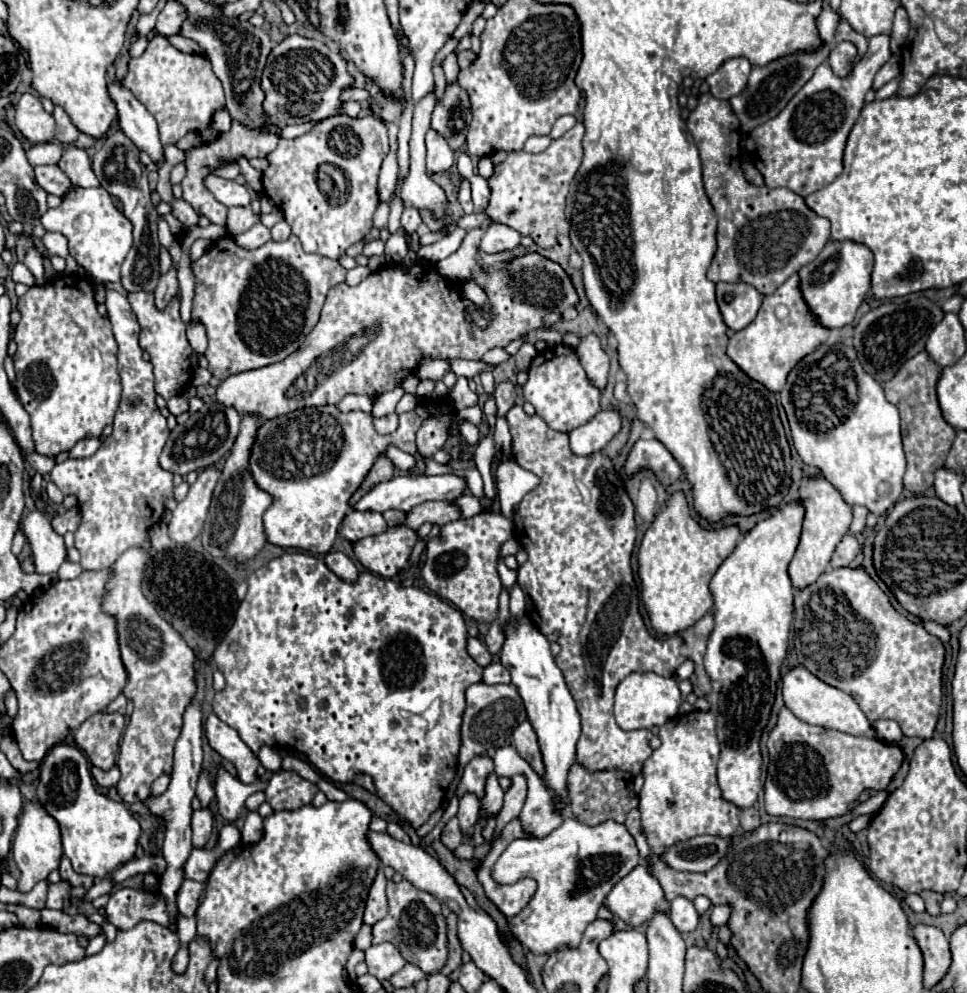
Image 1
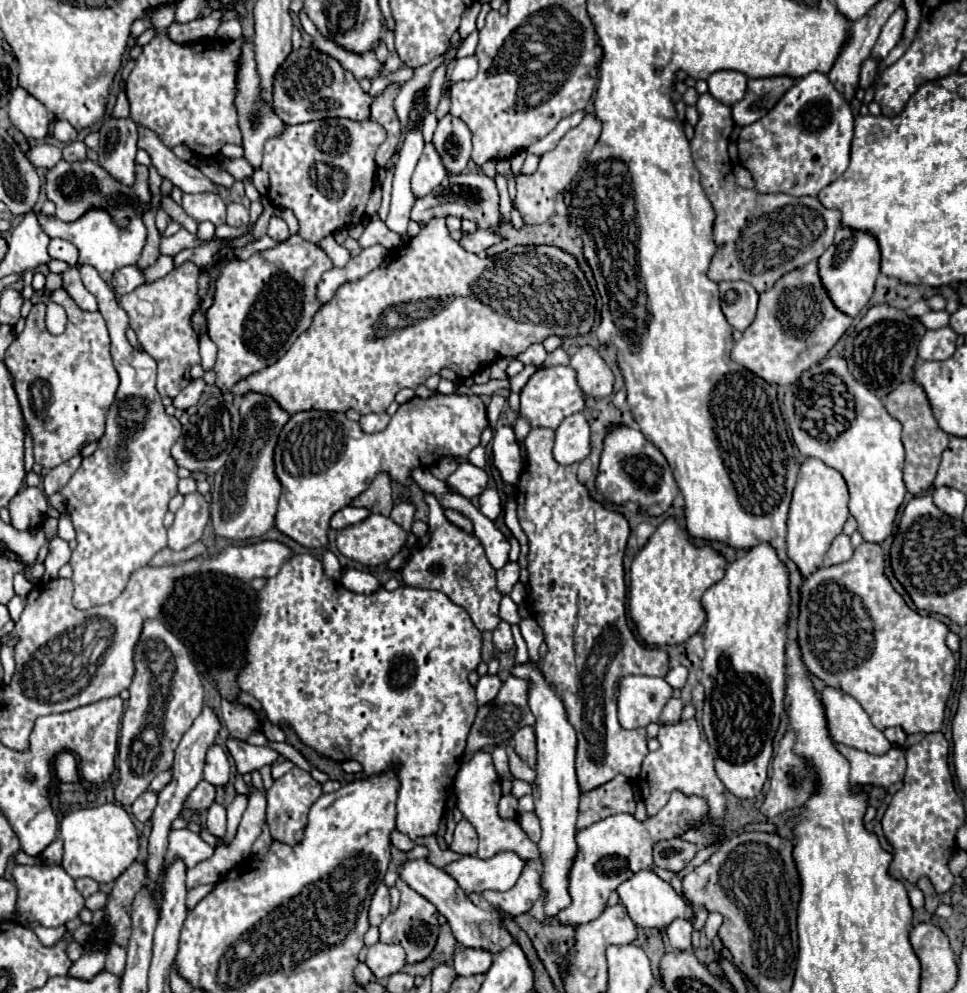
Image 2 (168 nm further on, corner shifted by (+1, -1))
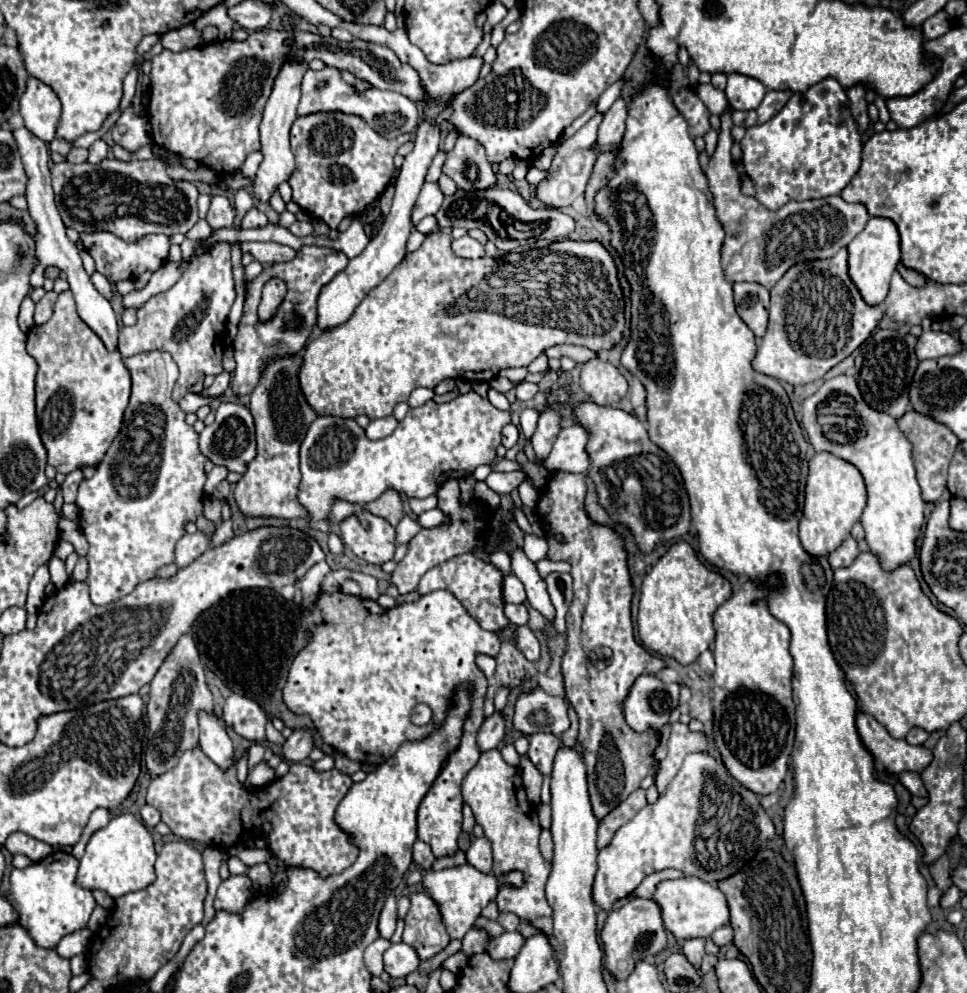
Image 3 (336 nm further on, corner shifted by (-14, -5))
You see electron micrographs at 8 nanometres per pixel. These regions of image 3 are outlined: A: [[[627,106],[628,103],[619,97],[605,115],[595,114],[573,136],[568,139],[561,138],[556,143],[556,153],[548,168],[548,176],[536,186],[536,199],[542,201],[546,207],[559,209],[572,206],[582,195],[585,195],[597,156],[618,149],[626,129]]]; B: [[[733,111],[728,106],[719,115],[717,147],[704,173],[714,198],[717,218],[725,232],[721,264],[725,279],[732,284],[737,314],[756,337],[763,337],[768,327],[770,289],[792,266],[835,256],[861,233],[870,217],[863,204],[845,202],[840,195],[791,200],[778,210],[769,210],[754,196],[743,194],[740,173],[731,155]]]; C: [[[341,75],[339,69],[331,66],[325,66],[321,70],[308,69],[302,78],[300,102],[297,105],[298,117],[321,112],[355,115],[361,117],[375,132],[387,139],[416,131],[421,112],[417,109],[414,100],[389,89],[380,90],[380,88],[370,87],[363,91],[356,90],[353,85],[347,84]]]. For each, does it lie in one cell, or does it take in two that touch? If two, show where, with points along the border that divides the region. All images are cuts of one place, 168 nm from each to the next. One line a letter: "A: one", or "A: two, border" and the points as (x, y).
A: two, border (603, 115), (598, 124), (595, 139), (594, 148), (598, 154)
B: two, border (732, 284), (740, 281), (754, 281), (769, 289)
C: one

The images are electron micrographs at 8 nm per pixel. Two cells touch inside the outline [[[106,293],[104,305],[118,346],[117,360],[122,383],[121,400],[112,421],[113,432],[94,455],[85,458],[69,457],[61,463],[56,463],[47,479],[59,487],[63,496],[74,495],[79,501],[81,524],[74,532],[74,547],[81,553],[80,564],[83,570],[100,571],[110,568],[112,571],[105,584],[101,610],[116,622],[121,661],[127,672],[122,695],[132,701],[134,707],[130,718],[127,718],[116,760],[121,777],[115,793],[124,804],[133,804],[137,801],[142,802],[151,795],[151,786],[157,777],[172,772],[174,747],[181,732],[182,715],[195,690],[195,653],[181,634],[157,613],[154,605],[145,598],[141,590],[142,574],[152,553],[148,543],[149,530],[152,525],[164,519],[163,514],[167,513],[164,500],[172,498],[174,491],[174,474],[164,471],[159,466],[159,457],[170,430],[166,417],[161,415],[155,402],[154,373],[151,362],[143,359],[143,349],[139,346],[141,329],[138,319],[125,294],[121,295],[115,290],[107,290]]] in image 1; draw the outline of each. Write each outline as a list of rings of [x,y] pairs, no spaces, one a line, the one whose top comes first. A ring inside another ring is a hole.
[[[107,290],[106,293],[104,305],[118,346],[117,360],[122,383],[121,400],[112,421],[113,432],[103,441],[94,455],[85,458],[69,457],[61,463],[56,463],[51,473],[47,475],[47,479],[59,487],[63,496],[74,495],[79,501],[81,524],[74,532],[74,547],[81,553],[80,564],[86,571],[110,568],[130,547],[143,546],[150,549],[149,530],[152,525],[164,519],[163,514],[167,513],[164,500],[172,498],[174,491],[174,474],[164,471],[159,466],[159,457],[170,430],[167,427],[166,417],[161,415],[155,402],[154,373],[151,362],[143,359],[143,349],[139,346],[141,329],[138,319],[125,294],[121,295],[115,290]]]
[[[143,546],[130,547],[110,567],[110,579],[106,581],[105,592],[102,595],[101,610],[116,622],[118,646],[121,661],[127,672],[127,681],[122,695],[133,702],[133,711],[127,718],[125,732],[121,739],[117,766],[121,777],[117,782],[115,793],[120,796],[124,804],[144,801],[151,795],[151,786],[160,775],[171,774],[174,762],[174,747],[181,732],[182,715],[186,704],[192,699],[194,686],[193,663],[195,653],[191,647],[177,633],[159,613],[153,604],[145,598],[141,590],[142,574],[151,558],[151,549]]]

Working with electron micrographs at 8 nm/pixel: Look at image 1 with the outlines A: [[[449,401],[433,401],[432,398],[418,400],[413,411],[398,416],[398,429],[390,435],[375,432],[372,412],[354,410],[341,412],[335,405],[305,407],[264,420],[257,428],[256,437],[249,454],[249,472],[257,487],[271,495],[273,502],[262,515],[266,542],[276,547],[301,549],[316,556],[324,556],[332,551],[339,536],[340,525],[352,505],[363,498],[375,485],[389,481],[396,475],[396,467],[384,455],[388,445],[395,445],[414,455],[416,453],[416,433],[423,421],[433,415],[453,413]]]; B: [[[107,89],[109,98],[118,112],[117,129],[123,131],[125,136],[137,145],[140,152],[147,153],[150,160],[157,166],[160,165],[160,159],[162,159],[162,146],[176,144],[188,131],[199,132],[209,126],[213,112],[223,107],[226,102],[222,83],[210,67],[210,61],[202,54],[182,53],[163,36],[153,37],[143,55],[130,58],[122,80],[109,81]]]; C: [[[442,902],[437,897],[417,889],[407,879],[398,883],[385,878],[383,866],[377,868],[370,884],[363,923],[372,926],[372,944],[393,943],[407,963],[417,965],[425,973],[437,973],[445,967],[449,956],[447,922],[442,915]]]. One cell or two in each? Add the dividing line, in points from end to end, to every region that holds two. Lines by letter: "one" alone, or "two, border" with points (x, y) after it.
A: two, border (383, 454), (381, 453), (374, 460), (370, 469), (352, 493), (348, 501), (351, 506)
B: two, border (120, 82), (132, 92), (152, 116), (156, 122), (159, 140), (162, 145)
C: two, border (388, 880), (385, 883), (387, 912), (372, 926)

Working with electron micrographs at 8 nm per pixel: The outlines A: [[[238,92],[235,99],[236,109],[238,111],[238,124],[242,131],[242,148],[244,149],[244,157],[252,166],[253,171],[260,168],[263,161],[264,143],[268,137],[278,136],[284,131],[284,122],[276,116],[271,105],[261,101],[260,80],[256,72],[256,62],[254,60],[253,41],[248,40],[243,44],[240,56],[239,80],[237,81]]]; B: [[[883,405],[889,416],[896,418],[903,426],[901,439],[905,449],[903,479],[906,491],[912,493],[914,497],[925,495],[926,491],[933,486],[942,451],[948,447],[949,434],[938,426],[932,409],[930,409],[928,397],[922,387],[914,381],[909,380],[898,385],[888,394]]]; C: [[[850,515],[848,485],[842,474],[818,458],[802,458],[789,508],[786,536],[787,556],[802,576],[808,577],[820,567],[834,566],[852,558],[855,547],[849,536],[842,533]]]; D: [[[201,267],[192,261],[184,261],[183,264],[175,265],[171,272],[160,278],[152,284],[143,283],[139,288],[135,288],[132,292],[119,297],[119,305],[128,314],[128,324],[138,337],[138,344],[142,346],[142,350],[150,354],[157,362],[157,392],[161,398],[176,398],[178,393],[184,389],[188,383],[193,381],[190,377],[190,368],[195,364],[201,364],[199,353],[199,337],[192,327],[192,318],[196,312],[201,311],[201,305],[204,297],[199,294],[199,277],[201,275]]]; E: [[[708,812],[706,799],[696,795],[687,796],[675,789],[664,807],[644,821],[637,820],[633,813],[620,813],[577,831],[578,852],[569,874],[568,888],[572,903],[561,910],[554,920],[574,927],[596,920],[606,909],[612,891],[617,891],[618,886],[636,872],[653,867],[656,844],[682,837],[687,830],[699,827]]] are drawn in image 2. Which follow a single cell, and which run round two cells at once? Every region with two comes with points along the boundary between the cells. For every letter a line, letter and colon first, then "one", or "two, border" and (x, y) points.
A: one
B: one
C: two, border (841, 533), (825, 551), (822, 559), (823, 566)
D: one
E: one

